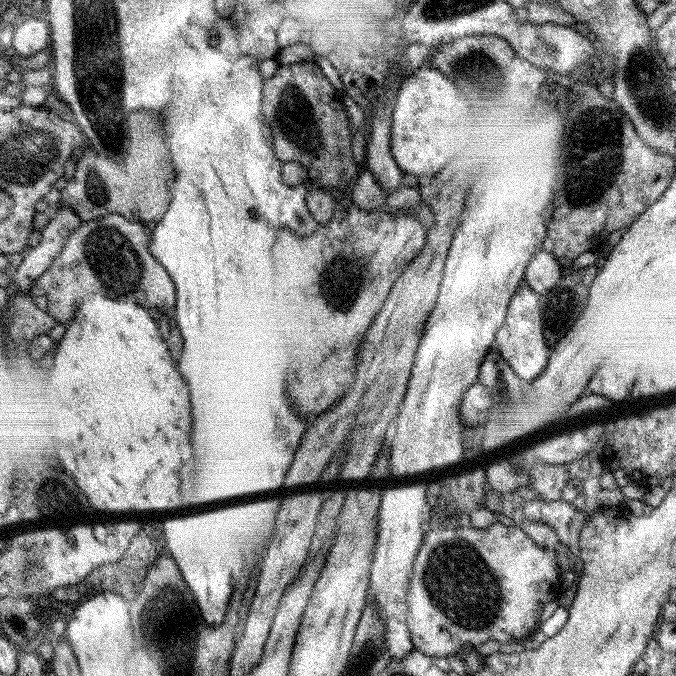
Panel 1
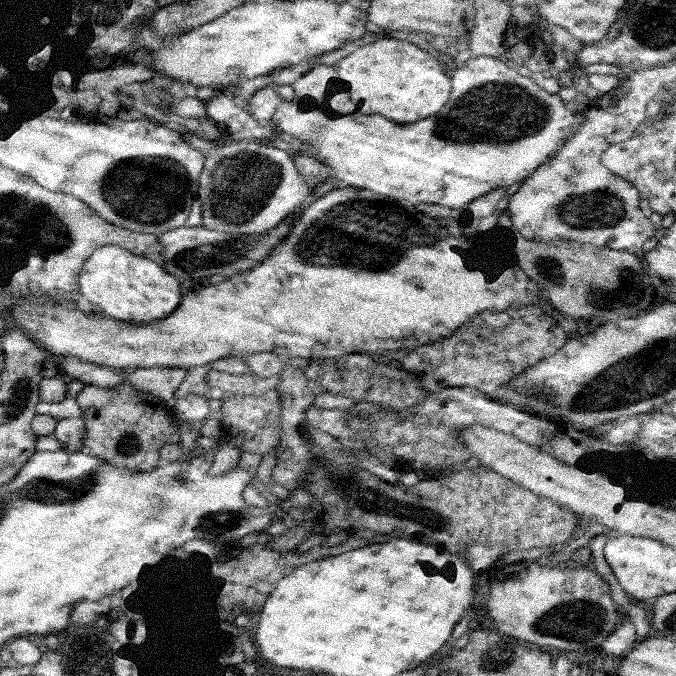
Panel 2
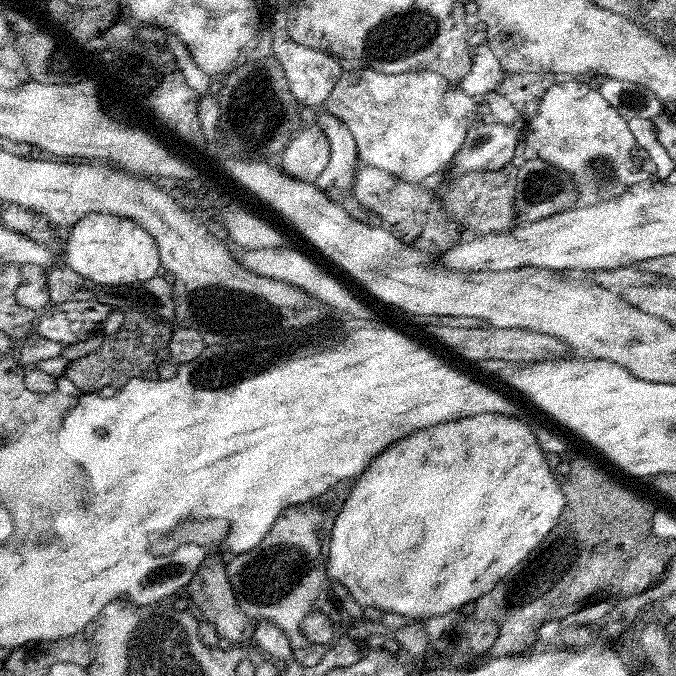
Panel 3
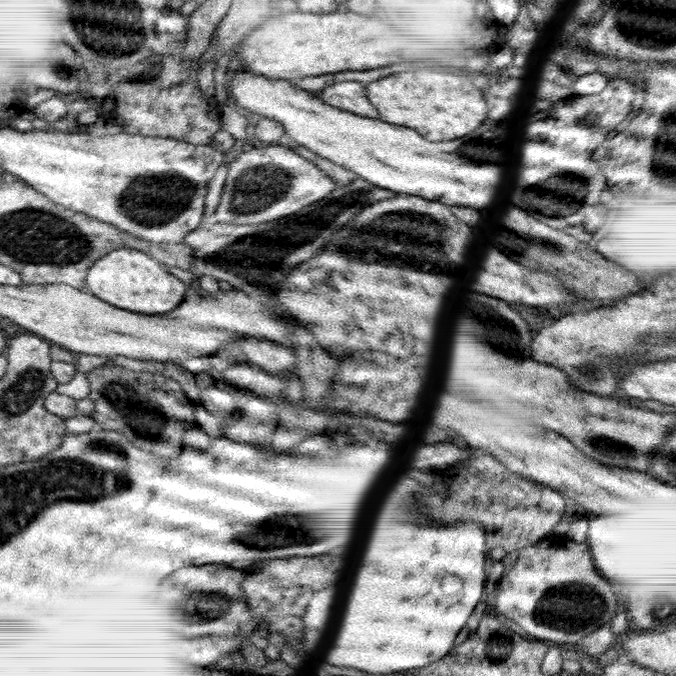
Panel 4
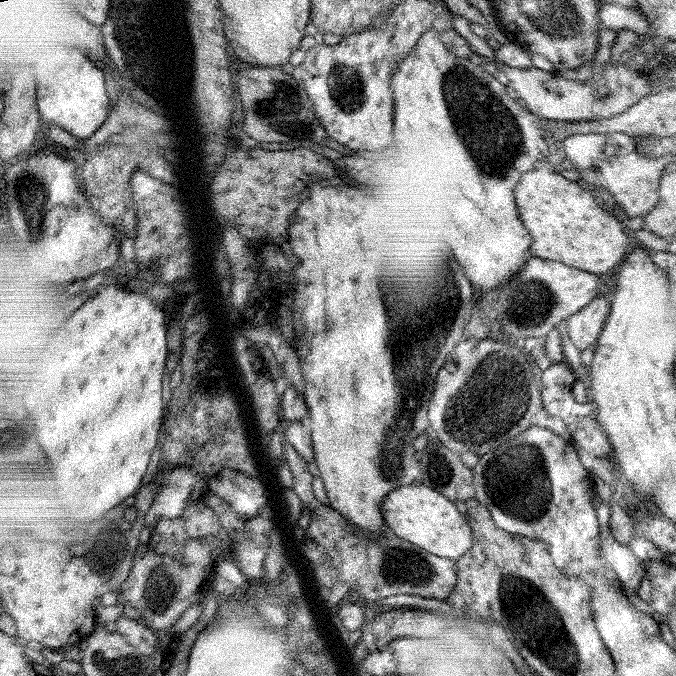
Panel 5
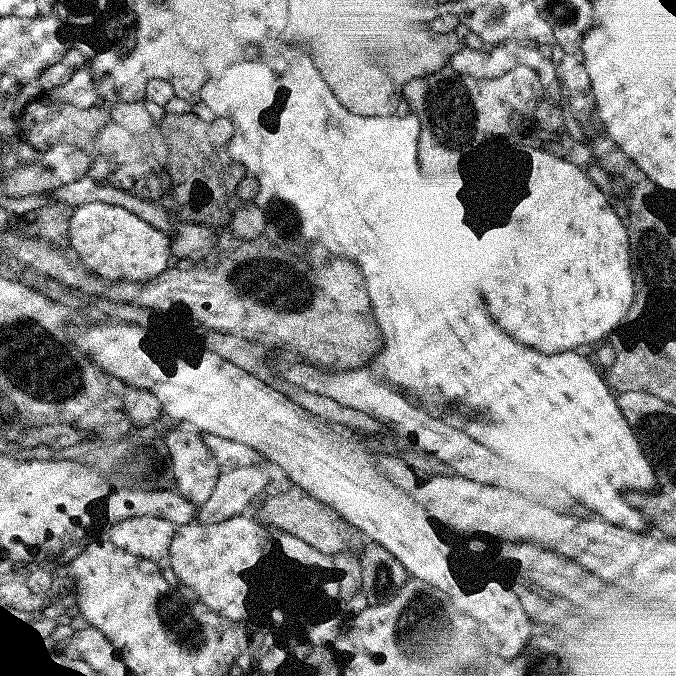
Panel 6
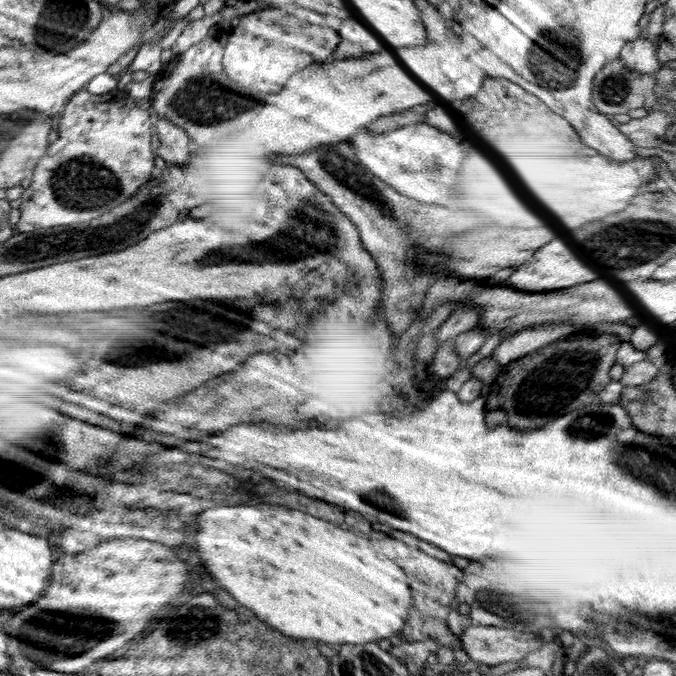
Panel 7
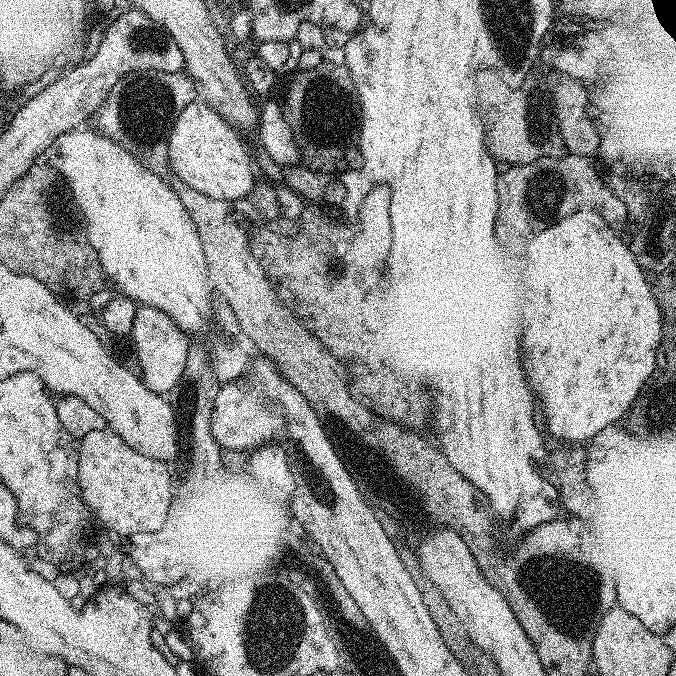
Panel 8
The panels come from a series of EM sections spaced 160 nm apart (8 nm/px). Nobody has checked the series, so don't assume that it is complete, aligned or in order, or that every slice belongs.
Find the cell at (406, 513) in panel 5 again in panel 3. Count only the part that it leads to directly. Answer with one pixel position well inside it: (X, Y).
(110, 251)

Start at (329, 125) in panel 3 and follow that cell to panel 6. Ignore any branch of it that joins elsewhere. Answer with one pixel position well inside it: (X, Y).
(235, 492)

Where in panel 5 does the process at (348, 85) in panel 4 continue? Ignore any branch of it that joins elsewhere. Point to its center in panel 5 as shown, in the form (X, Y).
(544, 295)

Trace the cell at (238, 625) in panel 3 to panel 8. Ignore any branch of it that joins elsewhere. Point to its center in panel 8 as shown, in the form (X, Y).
(521, 126)

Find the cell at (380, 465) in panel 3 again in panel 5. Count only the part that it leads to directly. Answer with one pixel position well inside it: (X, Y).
(96, 394)

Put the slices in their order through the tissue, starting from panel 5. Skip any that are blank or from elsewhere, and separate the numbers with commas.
5, 2, 4, 7, 8, 1, 6, 3

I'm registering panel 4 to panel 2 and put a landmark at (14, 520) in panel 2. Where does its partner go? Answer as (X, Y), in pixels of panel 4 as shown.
(38, 515)

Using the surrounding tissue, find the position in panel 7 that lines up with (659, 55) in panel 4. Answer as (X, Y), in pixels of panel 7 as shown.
(49, 61)

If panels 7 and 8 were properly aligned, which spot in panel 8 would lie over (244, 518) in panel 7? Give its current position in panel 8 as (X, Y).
(562, 389)

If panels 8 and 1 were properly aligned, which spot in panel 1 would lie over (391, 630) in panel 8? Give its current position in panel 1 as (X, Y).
(340, 624)

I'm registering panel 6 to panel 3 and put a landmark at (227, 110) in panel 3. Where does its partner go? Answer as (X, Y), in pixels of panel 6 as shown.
(103, 464)

